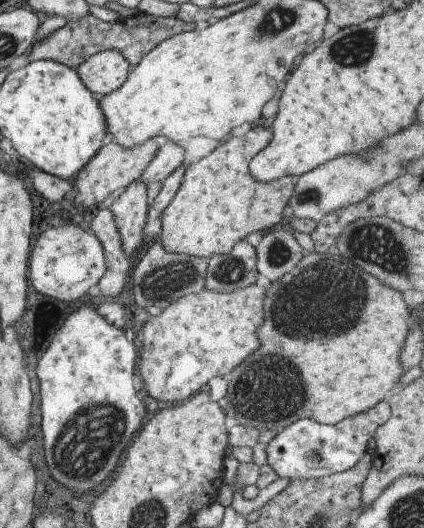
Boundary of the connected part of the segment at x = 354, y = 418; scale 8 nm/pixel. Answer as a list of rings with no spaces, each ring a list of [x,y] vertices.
[[[387,399],[380,400],[370,409],[341,419],[334,425],[321,424],[312,418],[293,421],[289,426],[275,432],[265,443],[266,463],[278,478],[318,479],[350,469],[367,451],[370,439],[376,431],[376,423],[386,421],[390,415]]]

